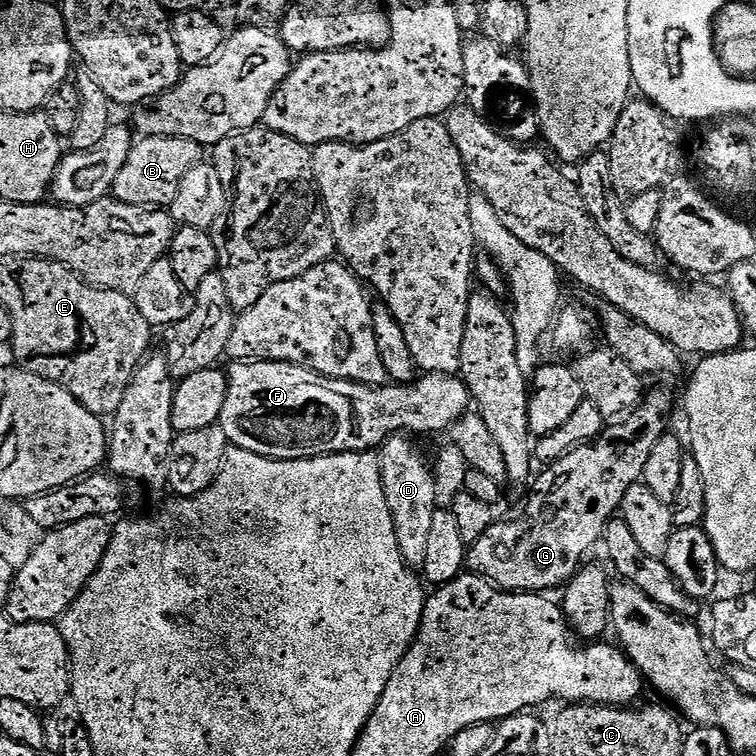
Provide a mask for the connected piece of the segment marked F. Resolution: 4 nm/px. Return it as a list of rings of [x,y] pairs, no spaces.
[[[250,360],[232,362],[227,366],[228,393],[220,420],[229,445],[271,460],[309,460],[349,451],[348,396],[340,389],[343,387],[297,364]]]

